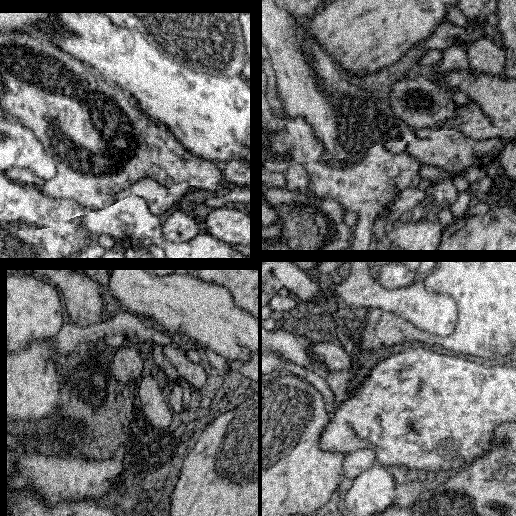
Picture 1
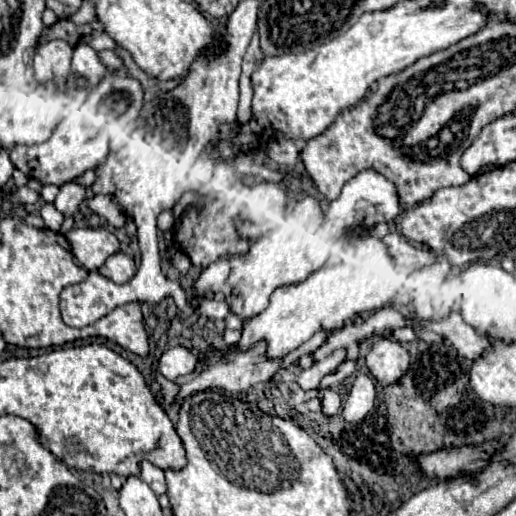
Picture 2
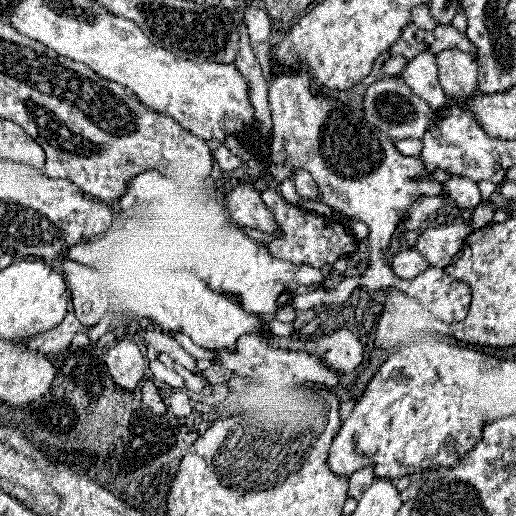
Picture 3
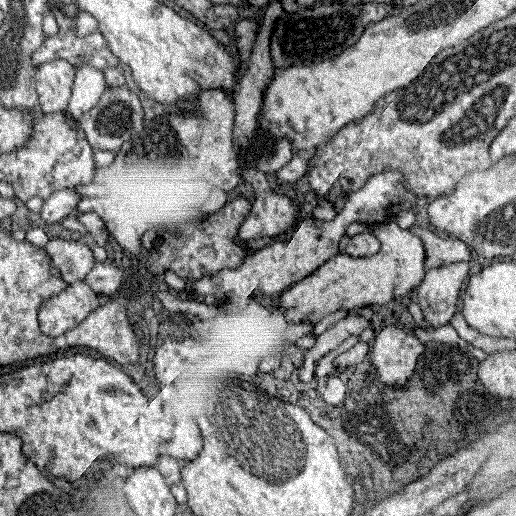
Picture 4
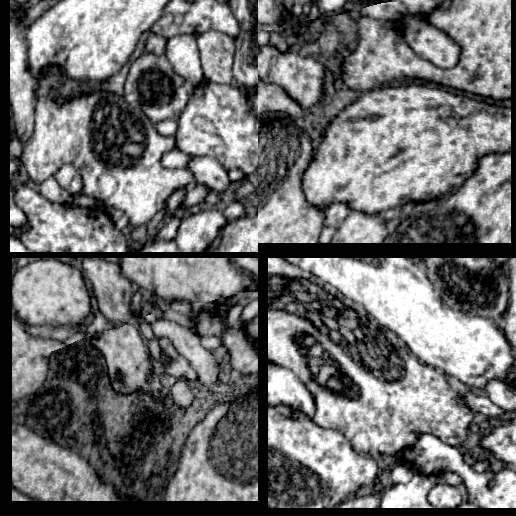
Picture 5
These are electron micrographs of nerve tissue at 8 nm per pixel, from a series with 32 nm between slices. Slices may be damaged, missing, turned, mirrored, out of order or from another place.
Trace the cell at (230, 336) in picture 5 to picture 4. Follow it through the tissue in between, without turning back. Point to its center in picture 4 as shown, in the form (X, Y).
(273, 360)

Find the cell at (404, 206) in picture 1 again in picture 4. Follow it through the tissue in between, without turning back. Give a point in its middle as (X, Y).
(96, 228)

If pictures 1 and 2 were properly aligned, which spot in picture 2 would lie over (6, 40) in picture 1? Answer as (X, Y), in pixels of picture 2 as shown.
(511, 34)

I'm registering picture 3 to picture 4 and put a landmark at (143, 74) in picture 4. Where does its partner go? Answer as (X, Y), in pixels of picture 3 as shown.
(360, 63)

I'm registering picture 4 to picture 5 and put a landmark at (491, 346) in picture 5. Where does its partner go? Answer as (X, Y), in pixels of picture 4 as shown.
(288, 94)

